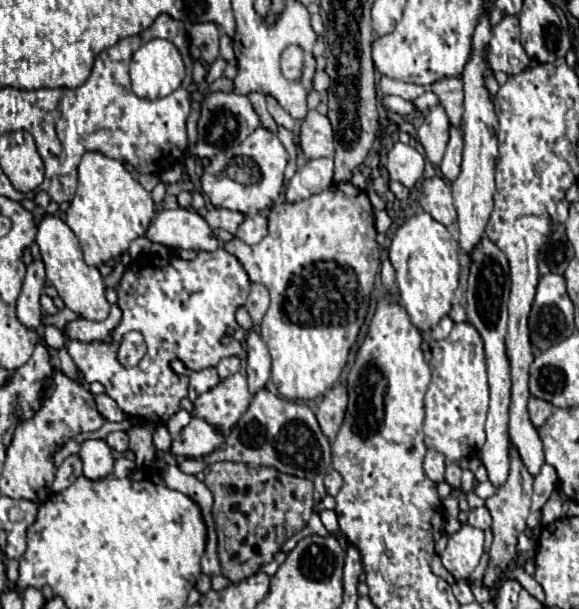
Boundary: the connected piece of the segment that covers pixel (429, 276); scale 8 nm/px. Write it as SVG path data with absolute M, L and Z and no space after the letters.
M419 213L409 217L395 233L389 259L397 273L397 287L401 295L401 305L405 307L411 323L421 329L429 331L433 325L439 323L451 309L453 295L459 287L459 245L451 237L451 233L435 221L427 213Z

